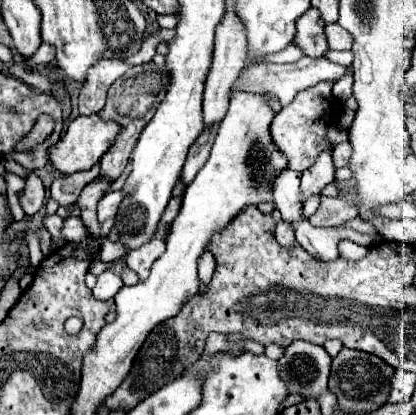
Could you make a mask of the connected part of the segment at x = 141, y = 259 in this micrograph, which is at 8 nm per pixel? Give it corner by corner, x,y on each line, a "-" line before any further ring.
152,238
148,244
140,246
138,250
128,252
126,264
128,264
128,268
132,268
140,276
140,280
146,280
148,272
150,272
150,266
154,264
154,260
158,260
164,254
164,250
166,250
164,240

